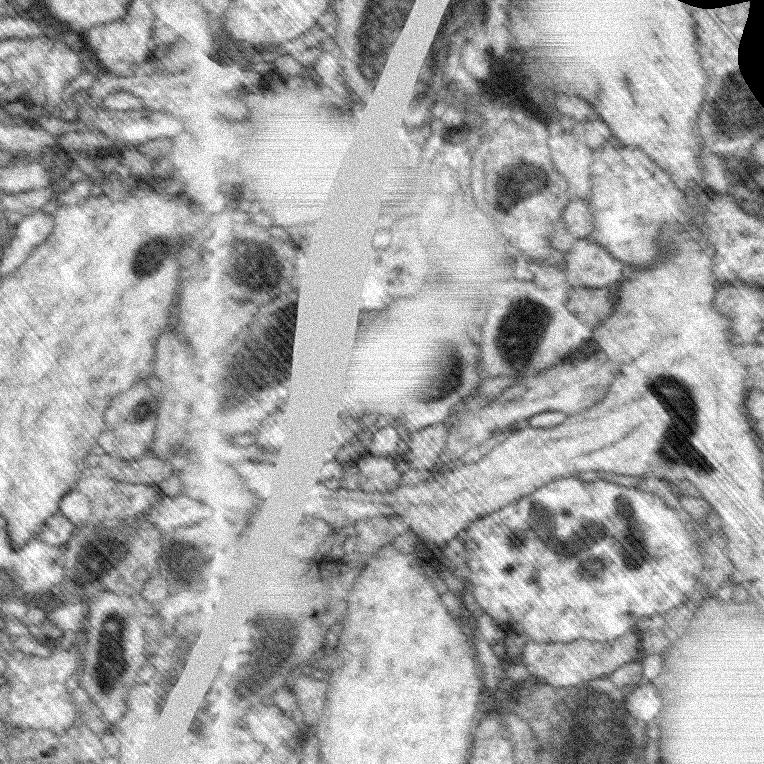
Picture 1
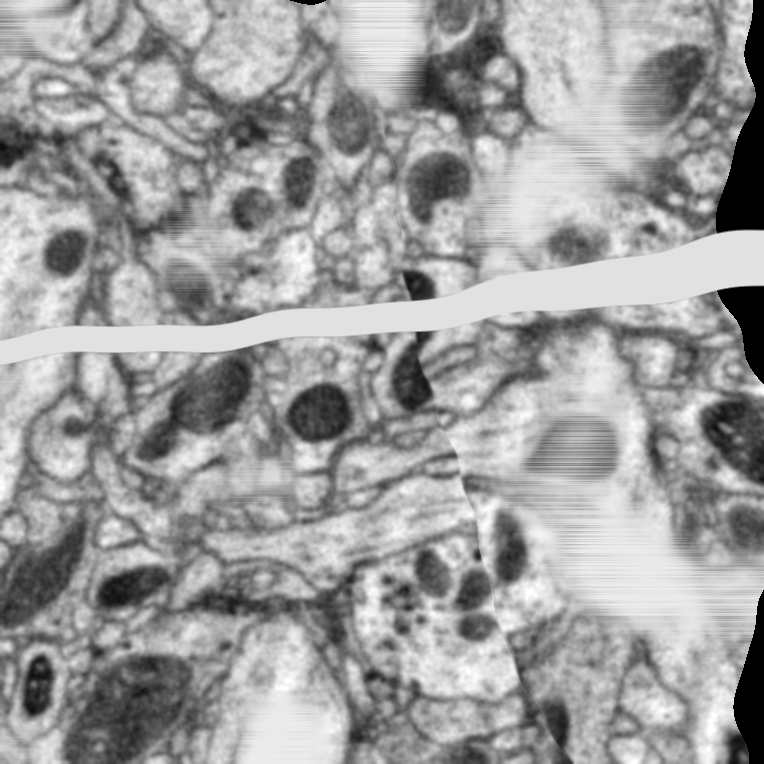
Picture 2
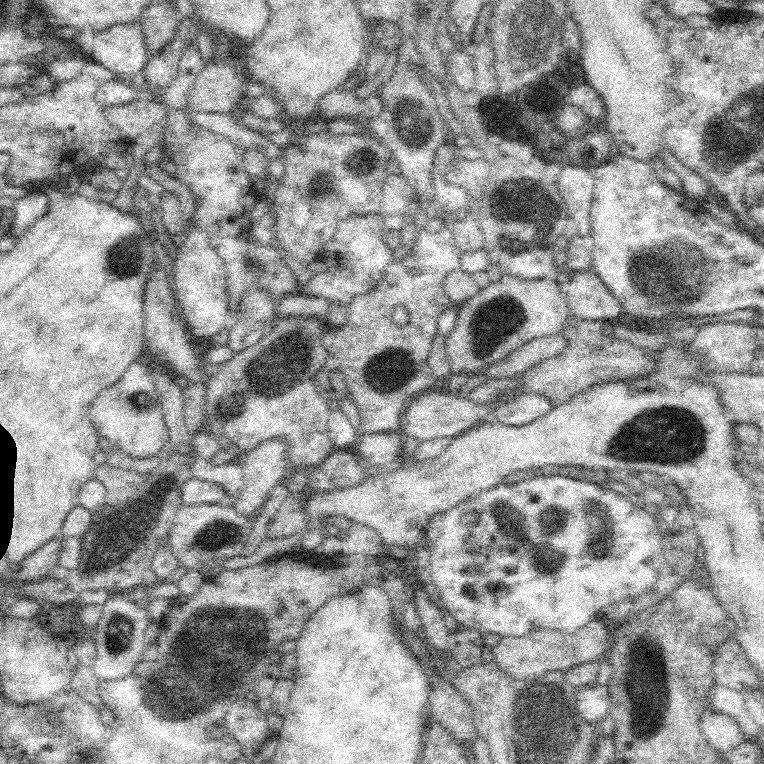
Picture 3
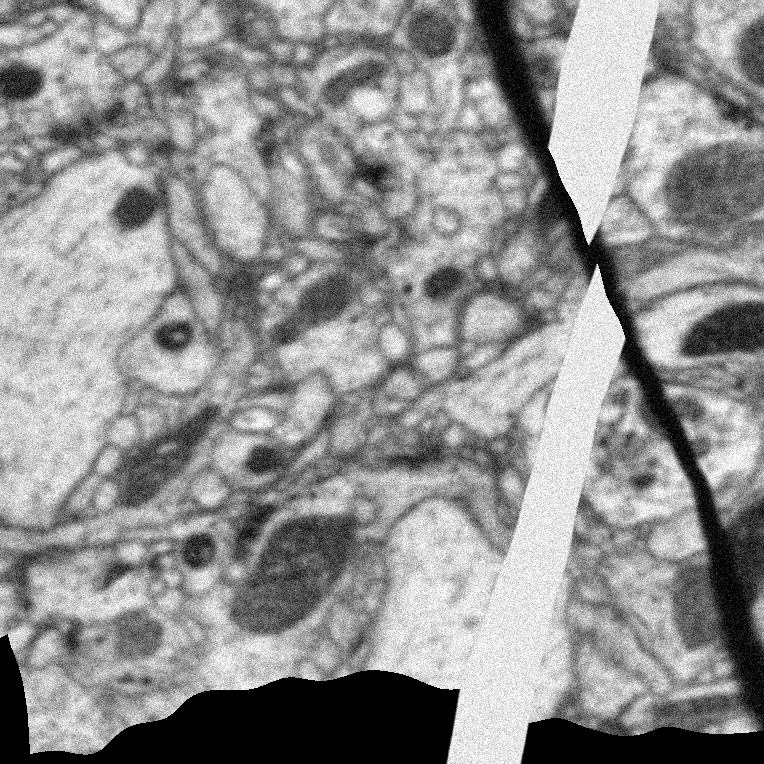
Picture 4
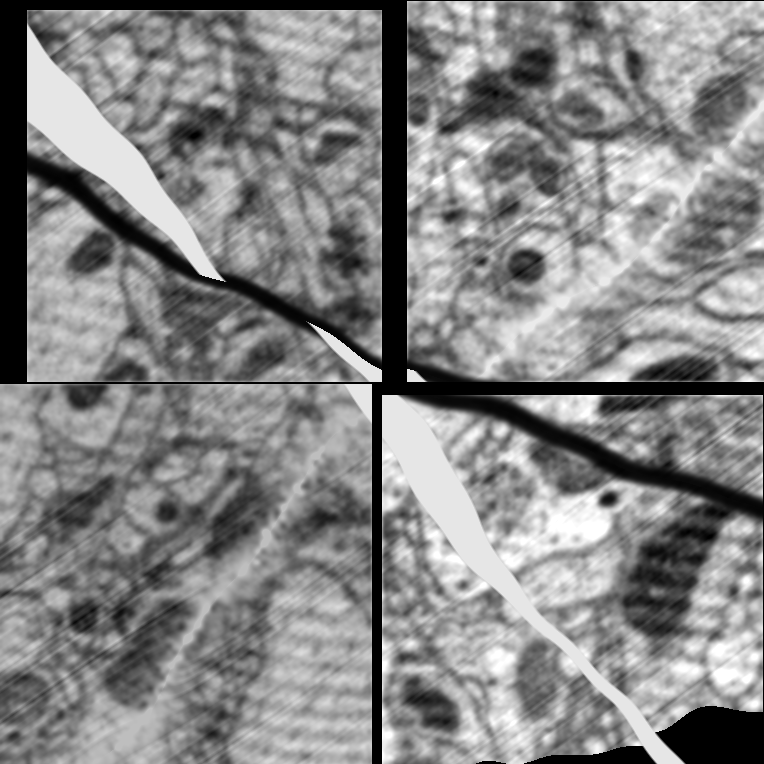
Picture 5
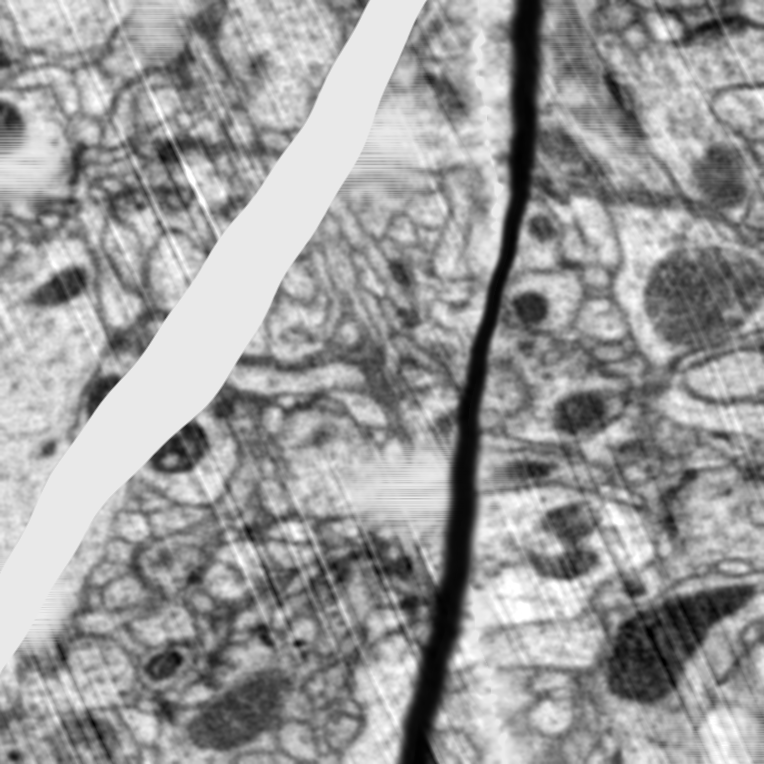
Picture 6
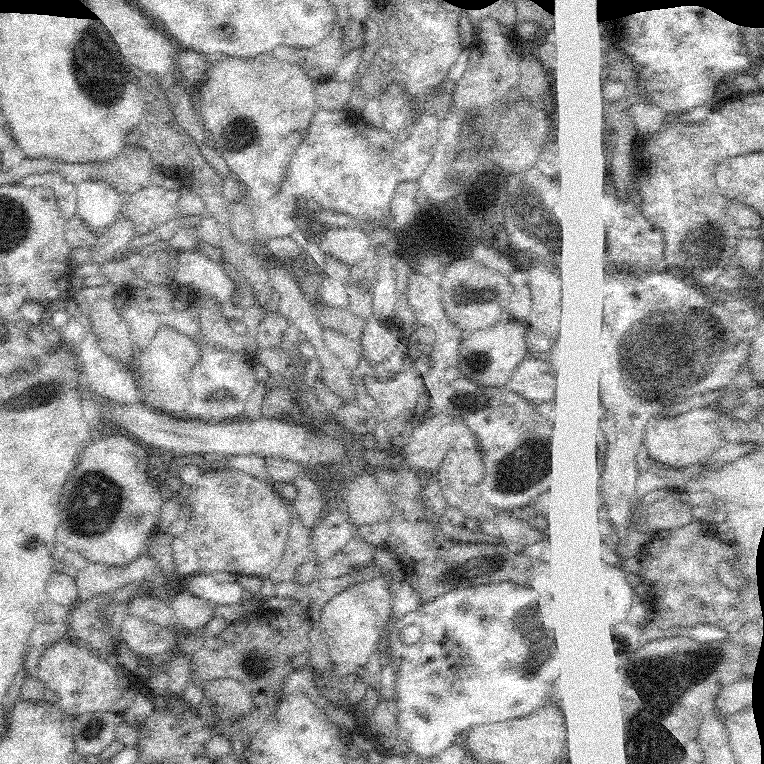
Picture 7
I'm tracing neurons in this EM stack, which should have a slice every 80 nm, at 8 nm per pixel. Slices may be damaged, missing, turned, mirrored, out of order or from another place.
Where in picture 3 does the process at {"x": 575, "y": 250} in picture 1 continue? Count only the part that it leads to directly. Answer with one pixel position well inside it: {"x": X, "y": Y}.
{"x": 588, "y": 300}

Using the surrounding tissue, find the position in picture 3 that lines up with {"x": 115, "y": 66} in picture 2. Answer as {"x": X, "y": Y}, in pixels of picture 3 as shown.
{"x": 179, "y": 64}

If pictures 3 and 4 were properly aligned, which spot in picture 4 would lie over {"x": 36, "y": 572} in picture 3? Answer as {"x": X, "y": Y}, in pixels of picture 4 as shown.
{"x": 64, "y": 513}

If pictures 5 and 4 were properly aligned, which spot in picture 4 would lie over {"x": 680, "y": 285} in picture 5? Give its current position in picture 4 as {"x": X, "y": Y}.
{"x": 733, "y": 241}

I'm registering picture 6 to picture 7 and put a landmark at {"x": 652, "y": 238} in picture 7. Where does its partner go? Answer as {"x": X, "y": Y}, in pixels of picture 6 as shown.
{"x": 661, "y": 179}

